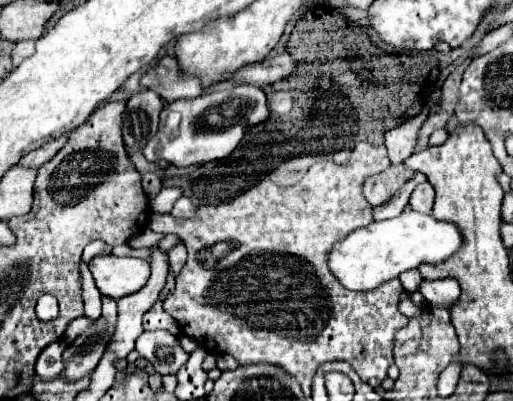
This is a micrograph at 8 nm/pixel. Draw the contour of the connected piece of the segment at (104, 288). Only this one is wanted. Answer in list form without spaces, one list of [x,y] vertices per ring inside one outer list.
[[[95,256],[89,270],[99,292],[113,300],[141,290],[149,280],[149,264],[133,256]]]

